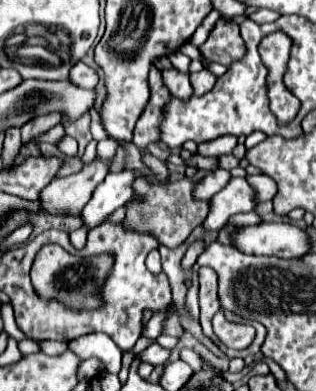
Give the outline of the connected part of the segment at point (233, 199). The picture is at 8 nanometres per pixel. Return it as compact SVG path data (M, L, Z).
M233 177L221 193L211 197L211 211L207 219L203 221L205 233L219 231L231 215L235 213L247 213L257 207L257 199L253 193L253 187L243 177Z

